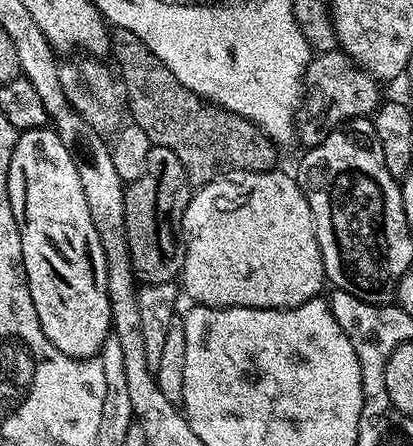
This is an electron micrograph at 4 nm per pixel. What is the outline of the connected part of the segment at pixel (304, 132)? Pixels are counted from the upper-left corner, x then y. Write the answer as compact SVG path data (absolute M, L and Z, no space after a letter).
M327 50L317 53L306 67L306 75L302 77L302 102L296 117L297 139L303 140L303 145L313 146L335 128L369 117L380 103L378 88L379 81L363 72L345 52Z

